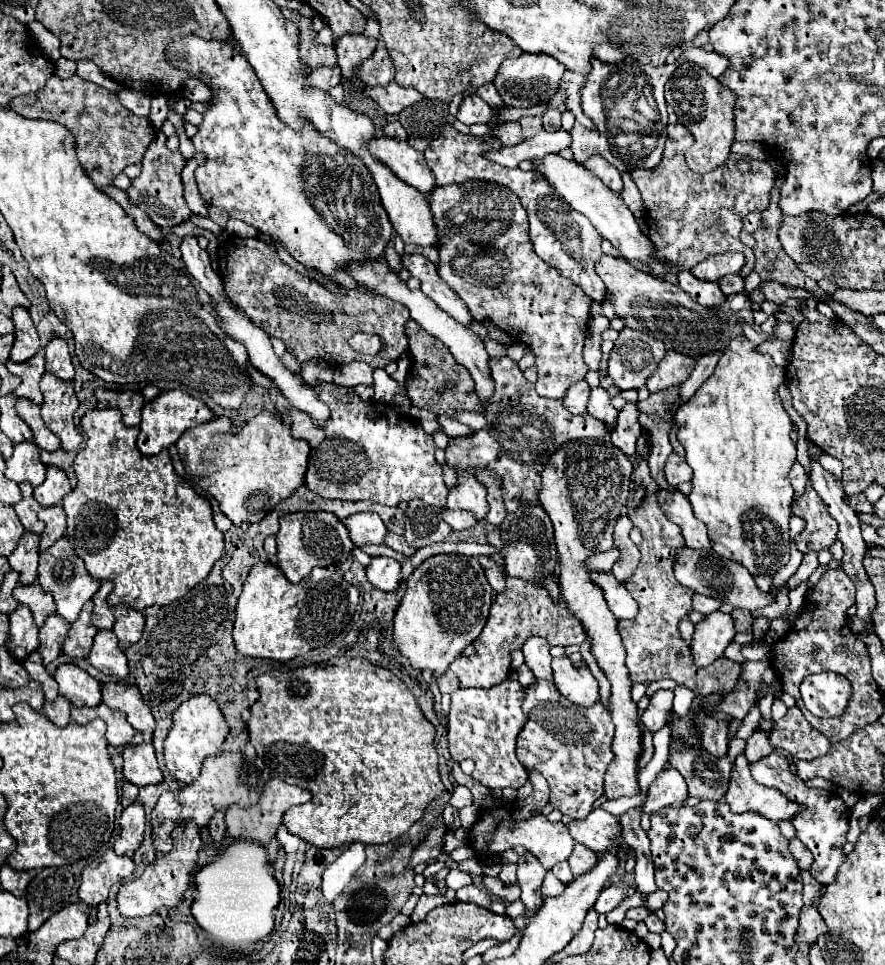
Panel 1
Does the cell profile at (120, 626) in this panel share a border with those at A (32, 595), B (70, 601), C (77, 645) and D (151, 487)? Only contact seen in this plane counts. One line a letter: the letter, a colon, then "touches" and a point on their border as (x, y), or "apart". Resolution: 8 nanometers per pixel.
A: apart
B: apart
C: apart
D: touches (127, 605)

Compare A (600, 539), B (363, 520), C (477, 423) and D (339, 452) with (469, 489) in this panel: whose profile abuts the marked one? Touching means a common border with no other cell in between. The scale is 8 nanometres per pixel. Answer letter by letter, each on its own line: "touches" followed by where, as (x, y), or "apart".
A: apart
B: apart
C: apart
D: touches (446, 498)

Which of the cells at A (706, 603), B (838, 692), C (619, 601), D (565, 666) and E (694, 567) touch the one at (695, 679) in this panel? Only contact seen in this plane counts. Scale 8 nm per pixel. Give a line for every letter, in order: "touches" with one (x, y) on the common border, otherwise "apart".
A: touches (691, 601)
B: apart
C: touches (636, 603)
D: apart
E: touches (673, 572)

